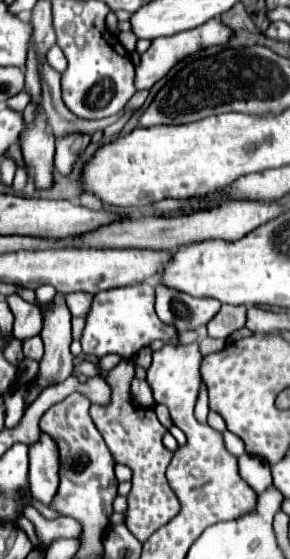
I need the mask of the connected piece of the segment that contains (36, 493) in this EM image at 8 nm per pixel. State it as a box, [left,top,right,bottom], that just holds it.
[30,434,58,504]

